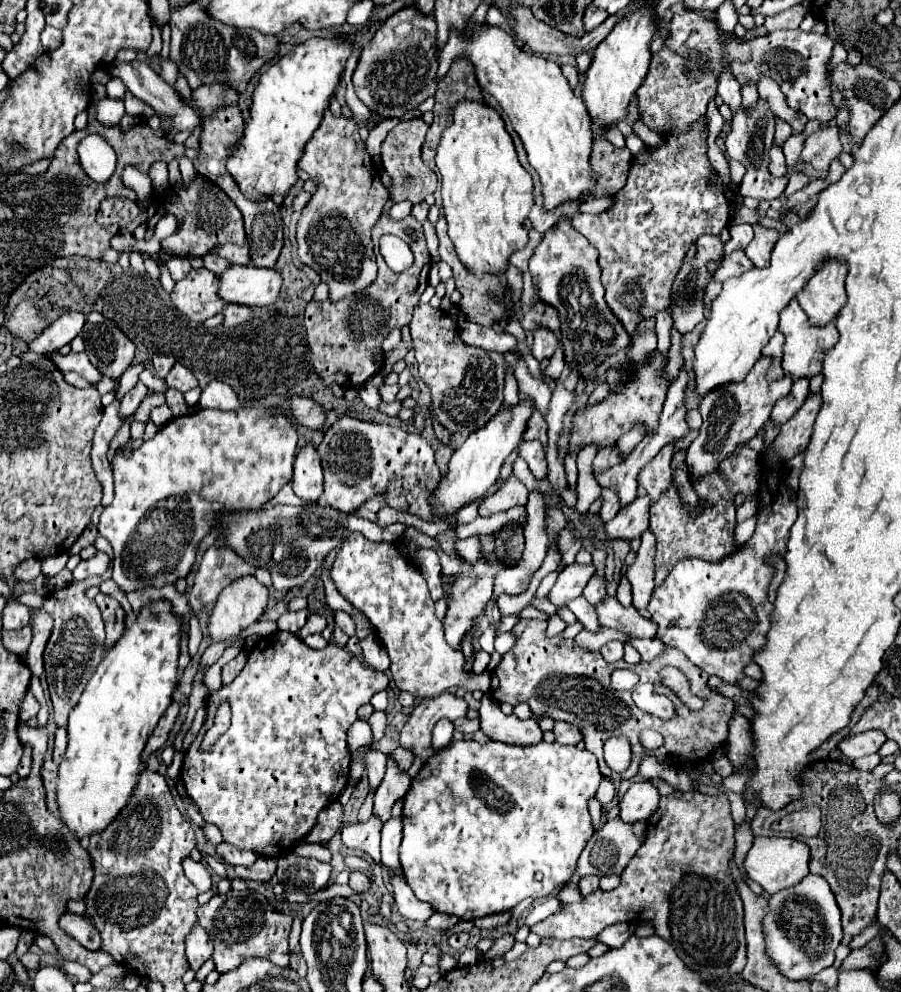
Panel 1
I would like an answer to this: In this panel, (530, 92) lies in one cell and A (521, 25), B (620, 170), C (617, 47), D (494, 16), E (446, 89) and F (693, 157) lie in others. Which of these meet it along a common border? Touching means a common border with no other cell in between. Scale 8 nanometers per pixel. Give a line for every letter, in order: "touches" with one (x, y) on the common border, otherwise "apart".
A: touches (538, 53)
B: touches (591, 166)
C: touches (589, 116)
D: touches (499, 27)
E: touches (474, 70)
F: touches (556, 206)

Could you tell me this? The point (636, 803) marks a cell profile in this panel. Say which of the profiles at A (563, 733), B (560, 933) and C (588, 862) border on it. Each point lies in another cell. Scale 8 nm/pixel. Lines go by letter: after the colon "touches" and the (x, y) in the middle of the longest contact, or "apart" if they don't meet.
A: apart
B: touches (655, 809)
C: touches (630, 822)

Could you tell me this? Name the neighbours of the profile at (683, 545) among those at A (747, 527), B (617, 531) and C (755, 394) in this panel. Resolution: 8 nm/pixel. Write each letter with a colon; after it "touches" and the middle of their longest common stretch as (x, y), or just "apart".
A: touches (734, 535)
B: touches (649, 516)
C: touches (720, 462)

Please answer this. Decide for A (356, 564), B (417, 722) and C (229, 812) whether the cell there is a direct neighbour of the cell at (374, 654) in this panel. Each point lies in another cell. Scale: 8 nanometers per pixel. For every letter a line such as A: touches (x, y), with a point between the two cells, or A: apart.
A: touches (384, 647)
B: apart
C: touches (372, 667)

